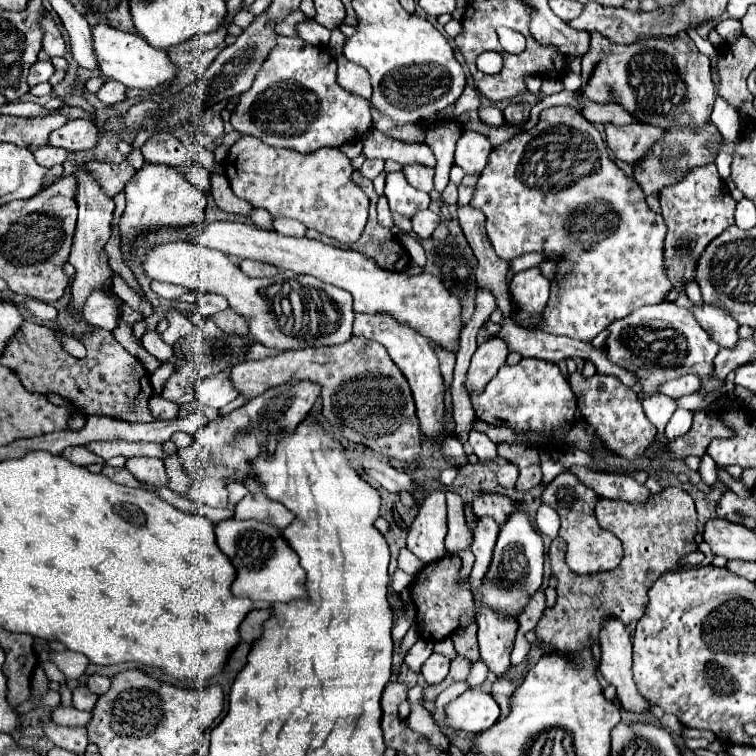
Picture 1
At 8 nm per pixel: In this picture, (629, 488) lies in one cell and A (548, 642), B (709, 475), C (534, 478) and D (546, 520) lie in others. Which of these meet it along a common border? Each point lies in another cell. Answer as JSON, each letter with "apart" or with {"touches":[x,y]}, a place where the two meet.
{"A":{"touches":[624,500]},"B":"apart","C":"apart","D":"apart"}

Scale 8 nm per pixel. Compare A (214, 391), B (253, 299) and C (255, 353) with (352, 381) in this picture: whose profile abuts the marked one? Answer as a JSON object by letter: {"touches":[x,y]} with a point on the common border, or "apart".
{"A":{"touches":[232,384]},"B":{"touches":[319,346]},"C":{"touches":[265,357]}}

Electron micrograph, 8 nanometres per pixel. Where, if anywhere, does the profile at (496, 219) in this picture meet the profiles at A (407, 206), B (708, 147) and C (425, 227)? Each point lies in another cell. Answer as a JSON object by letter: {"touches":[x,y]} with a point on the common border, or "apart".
{"A":"apart","B":{"touches":[640,186]},"C":"apart"}

